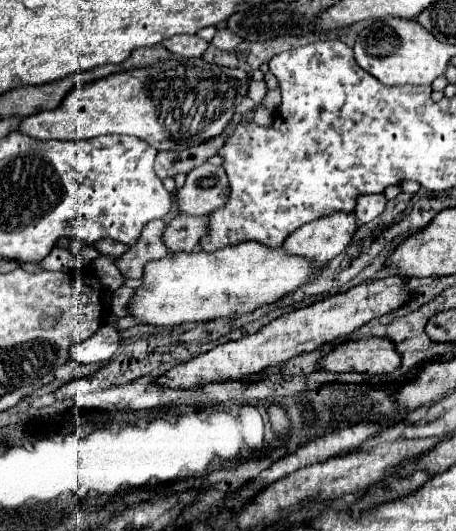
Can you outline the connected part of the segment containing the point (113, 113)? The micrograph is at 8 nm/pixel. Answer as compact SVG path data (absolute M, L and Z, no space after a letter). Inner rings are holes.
M172 55L150 67L114 73L76 87L54 111L34 113L22 119L18 131L42 141L80 141L122 133L150 143L156 151L176 149L176 145L196 147L226 129L246 93L248 75L244 71L212 65L204 59Z

